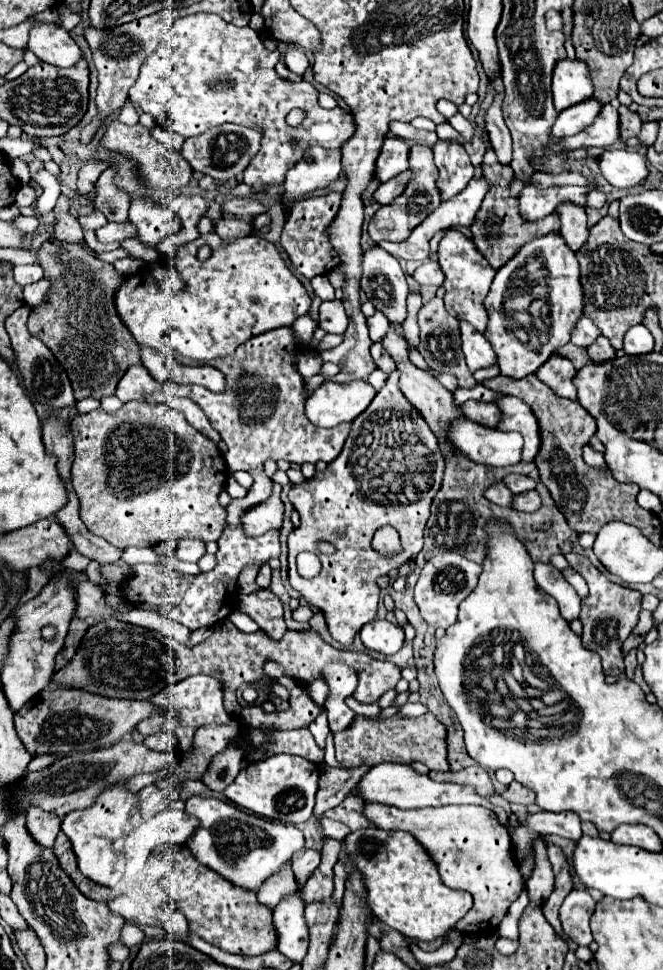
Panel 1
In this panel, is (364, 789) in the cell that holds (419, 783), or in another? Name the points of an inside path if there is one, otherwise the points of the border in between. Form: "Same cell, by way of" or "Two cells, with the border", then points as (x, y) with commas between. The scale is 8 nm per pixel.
Same cell, by way of (392, 784)

